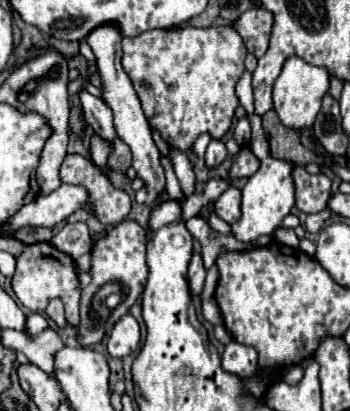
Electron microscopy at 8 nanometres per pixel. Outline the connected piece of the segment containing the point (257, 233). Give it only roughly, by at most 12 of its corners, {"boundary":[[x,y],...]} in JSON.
{"boundary":[[252,75],[236,85],[260,169],[242,189],[234,239],[272,235],[294,207],[292,165],[268,155]]}

